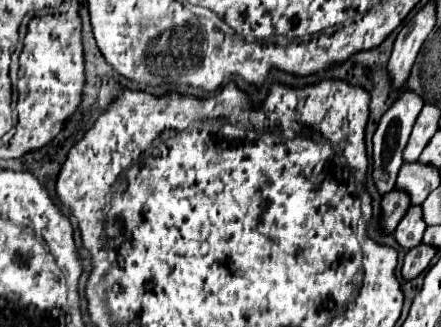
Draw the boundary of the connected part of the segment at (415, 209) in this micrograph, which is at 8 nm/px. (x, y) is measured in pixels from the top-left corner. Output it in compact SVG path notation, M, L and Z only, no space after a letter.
M409 206L407 214L401 218L401 222L395 228L395 238L403 248L413 248L421 242L423 232L425 232L425 220L423 220L423 210L421 206Z

